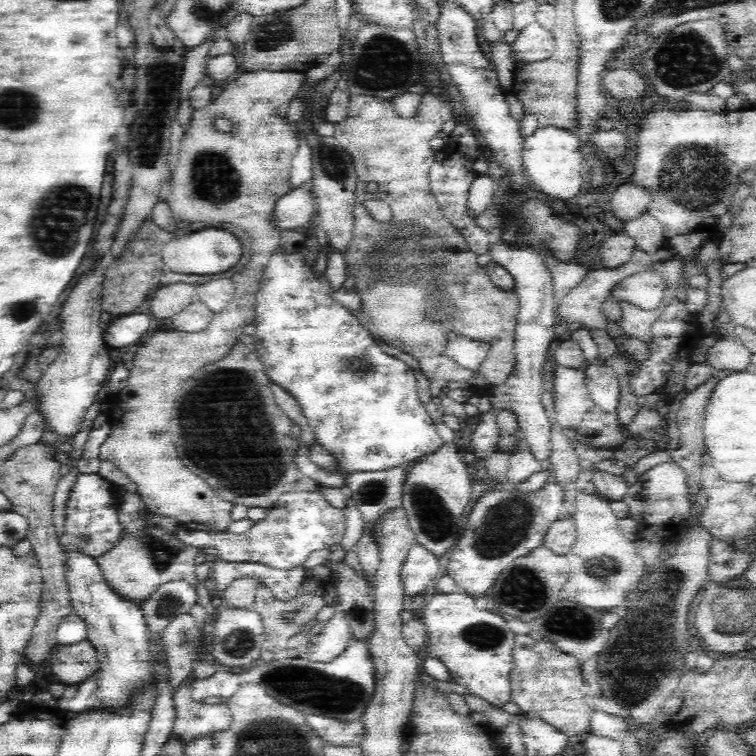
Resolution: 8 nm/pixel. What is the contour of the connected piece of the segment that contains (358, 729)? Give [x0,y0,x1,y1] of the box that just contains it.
[306,714,366,746]

